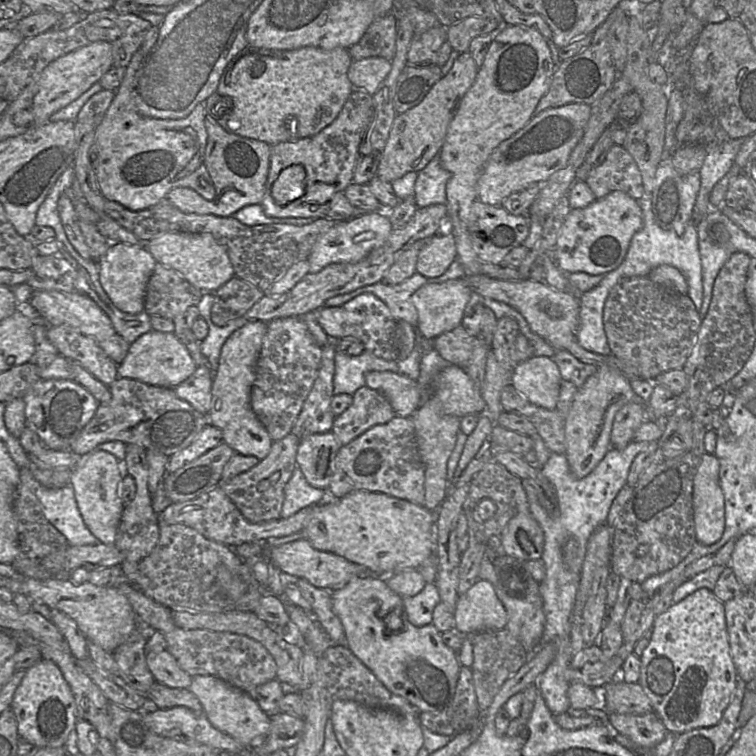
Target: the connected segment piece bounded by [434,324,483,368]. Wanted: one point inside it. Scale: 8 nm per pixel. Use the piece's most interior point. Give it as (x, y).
(456, 346)

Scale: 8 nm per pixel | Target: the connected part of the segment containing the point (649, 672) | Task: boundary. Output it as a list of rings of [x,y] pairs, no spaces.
[[[700,588],[656,615],[652,637],[640,656],[639,683],[654,712],[673,734],[719,723],[737,684],[724,603],[708,588]]]

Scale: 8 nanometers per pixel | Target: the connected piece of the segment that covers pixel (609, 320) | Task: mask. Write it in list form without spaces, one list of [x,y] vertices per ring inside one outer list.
[[[632,276],[620,279],[610,290],[604,305],[603,322],[611,354],[619,358],[621,361],[624,361],[625,363],[628,363],[637,368],[641,379],[654,380],[659,374],[663,372],[683,369],[693,350],[702,319],[700,317],[699,311],[695,308],[695,305],[688,294],[682,295],[670,292],[652,282],[648,276]]]

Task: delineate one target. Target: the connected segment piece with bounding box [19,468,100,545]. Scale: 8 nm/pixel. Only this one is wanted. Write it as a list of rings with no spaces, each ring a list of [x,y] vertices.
[[[30,468],[19,469],[20,481],[36,495],[46,519],[67,539],[70,545],[100,543],[83,521],[71,484],[62,488],[48,488],[33,477]]]

